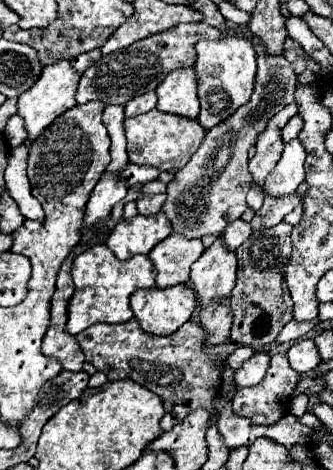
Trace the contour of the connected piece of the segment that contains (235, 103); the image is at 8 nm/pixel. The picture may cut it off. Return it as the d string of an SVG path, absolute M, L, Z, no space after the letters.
M224 35L218 41L200 41L196 45L196 77L198 77L198 97L200 97L200 115L198 123L204 129L212 129L224 123L238 107L246 105L252 95L252 85L256 77L256 51L250 39Z

